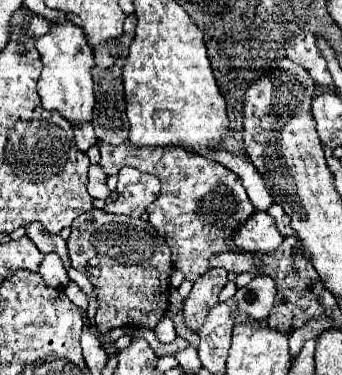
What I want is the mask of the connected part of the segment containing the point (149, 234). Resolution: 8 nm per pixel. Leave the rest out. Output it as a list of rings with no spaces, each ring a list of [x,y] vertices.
[[[91,209],[73,221],[67,243],[71,267],[85,273],[95,287],[99,301],[95,325],[107,345],[107,355],[113,355],[113,343],[107,337],[109,329],[135,325],[153,329],[157,325],[169,305],[169,273],[173,263],[165,239],[149,221]]]

